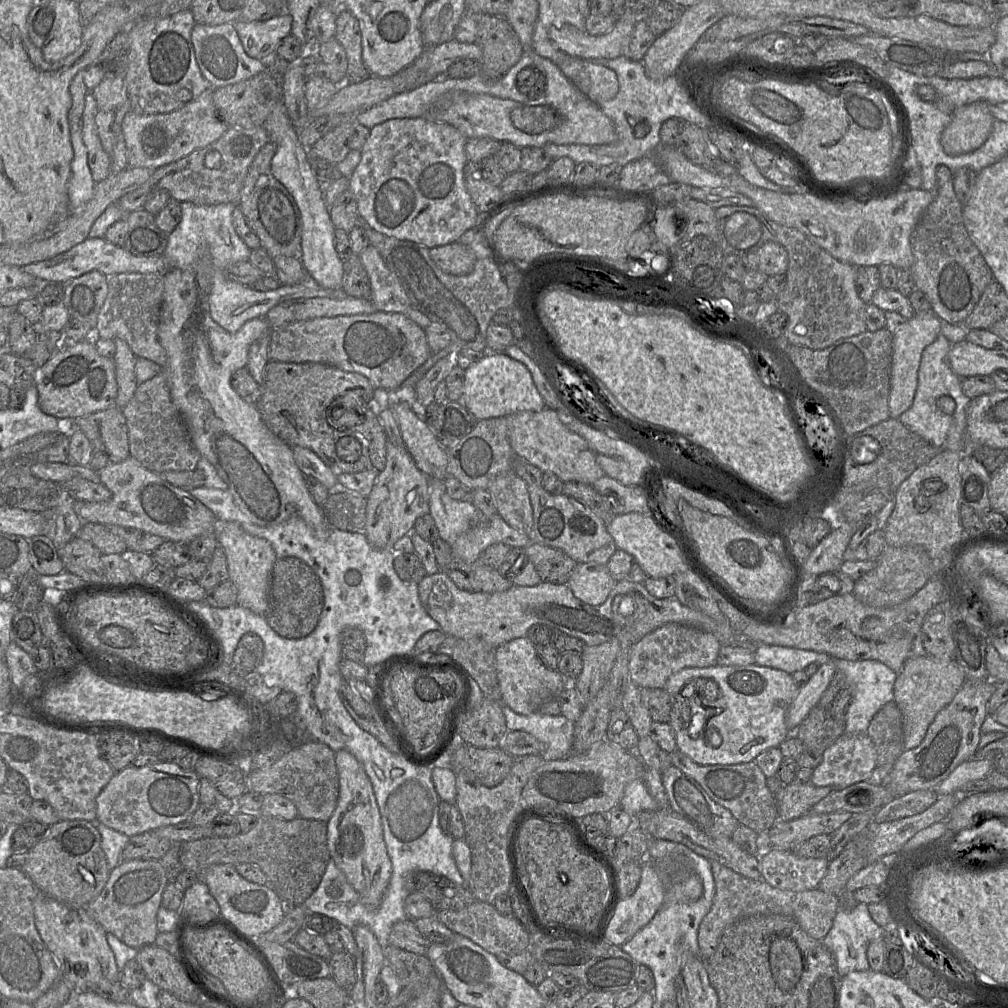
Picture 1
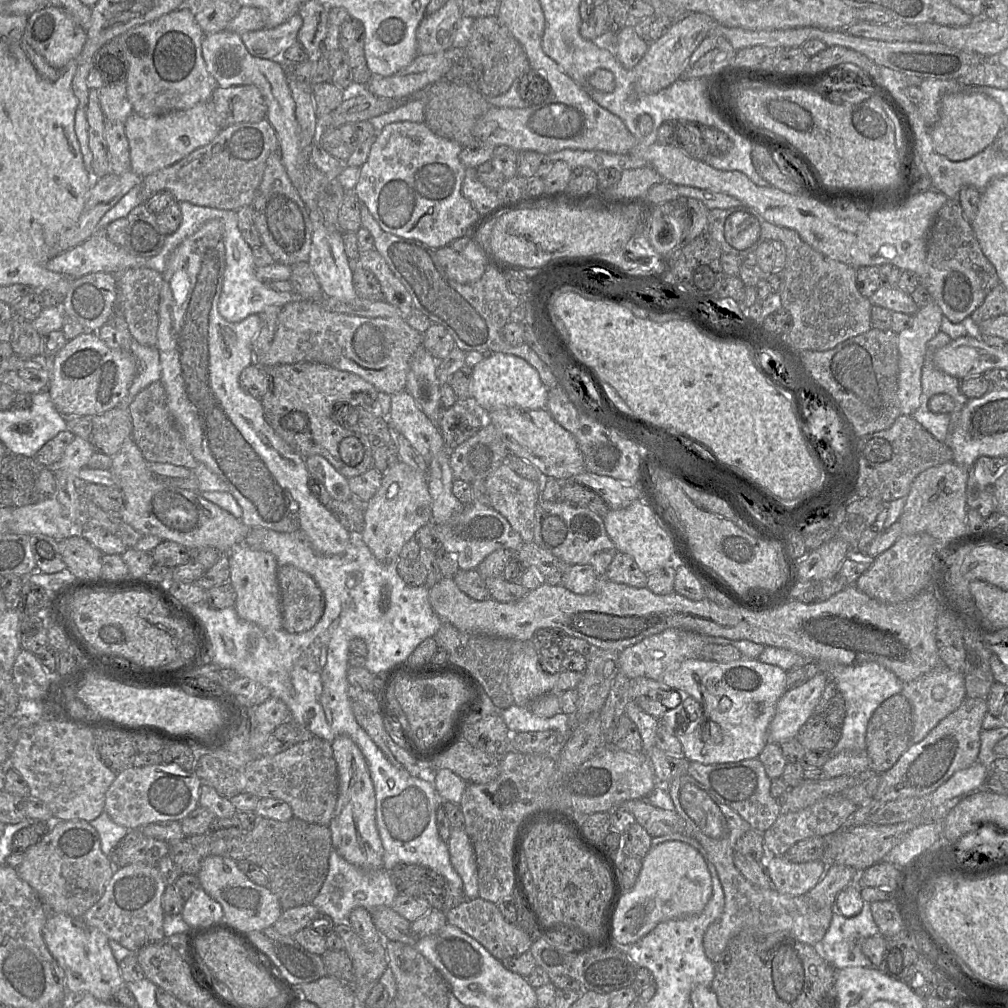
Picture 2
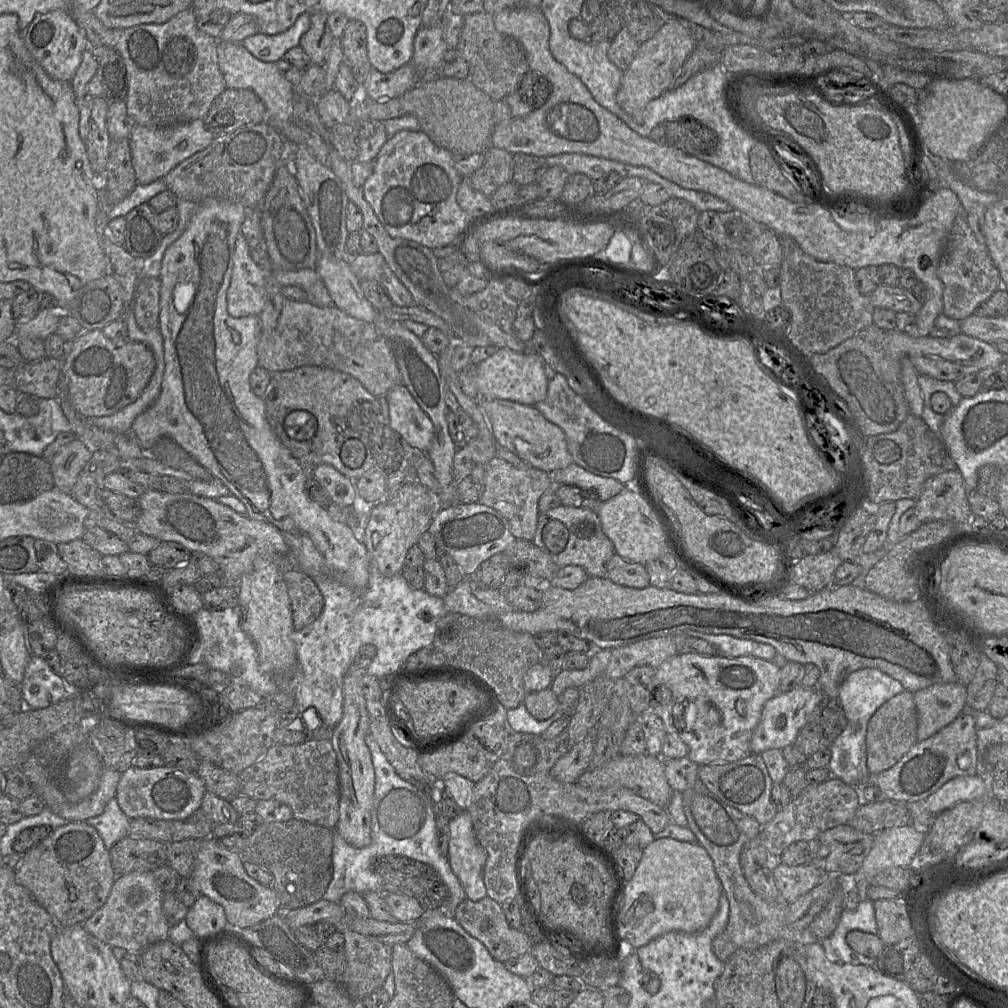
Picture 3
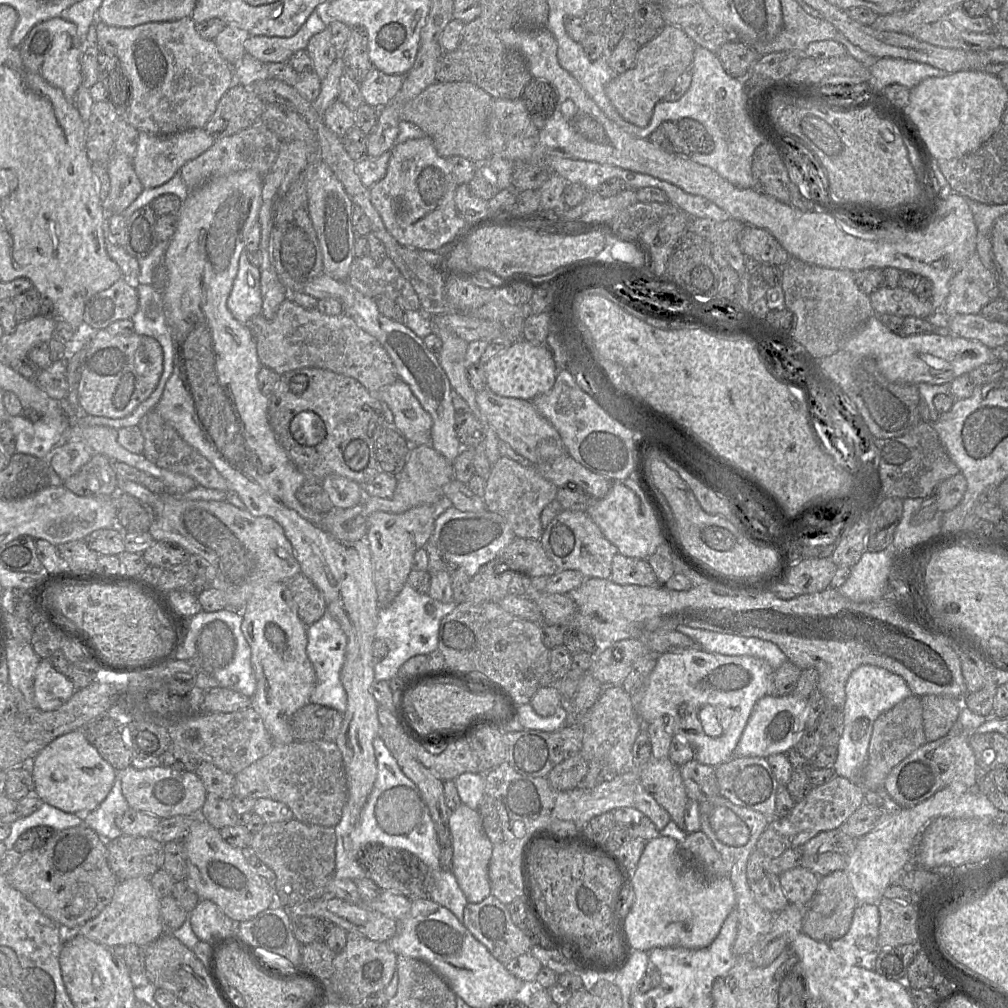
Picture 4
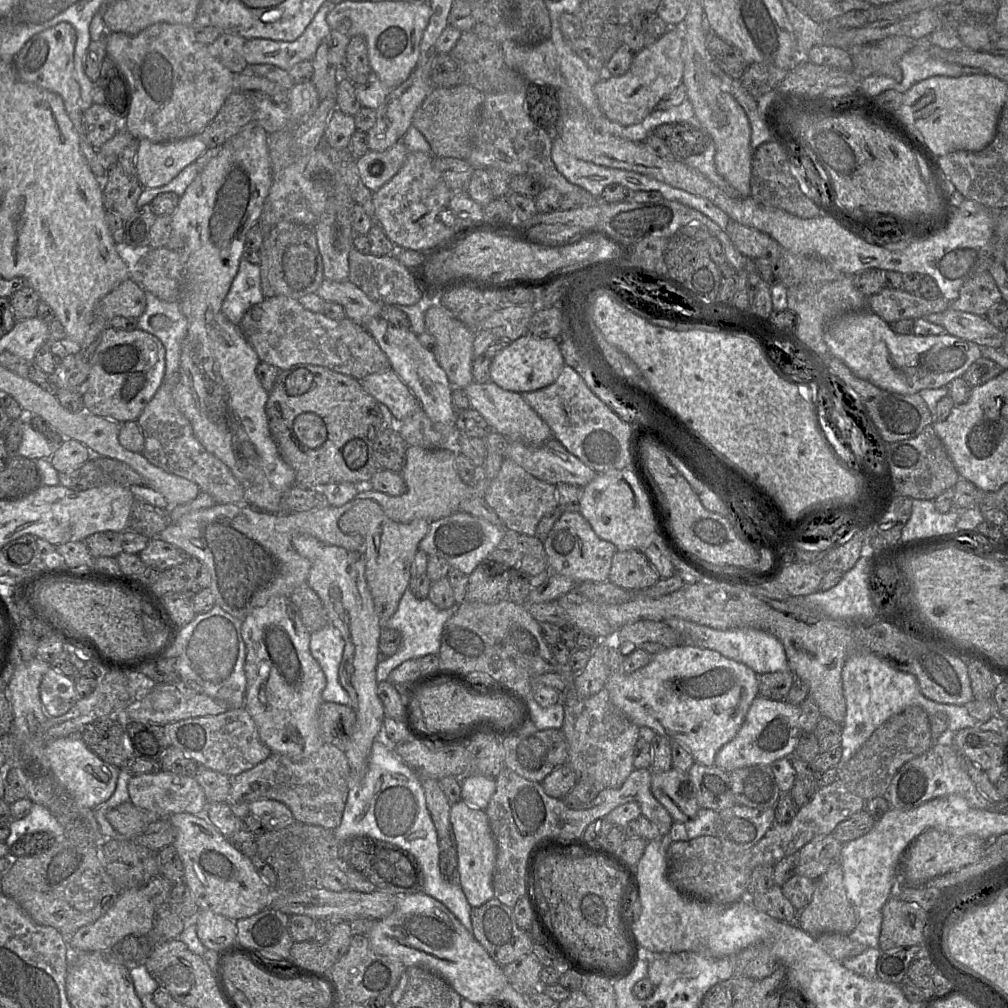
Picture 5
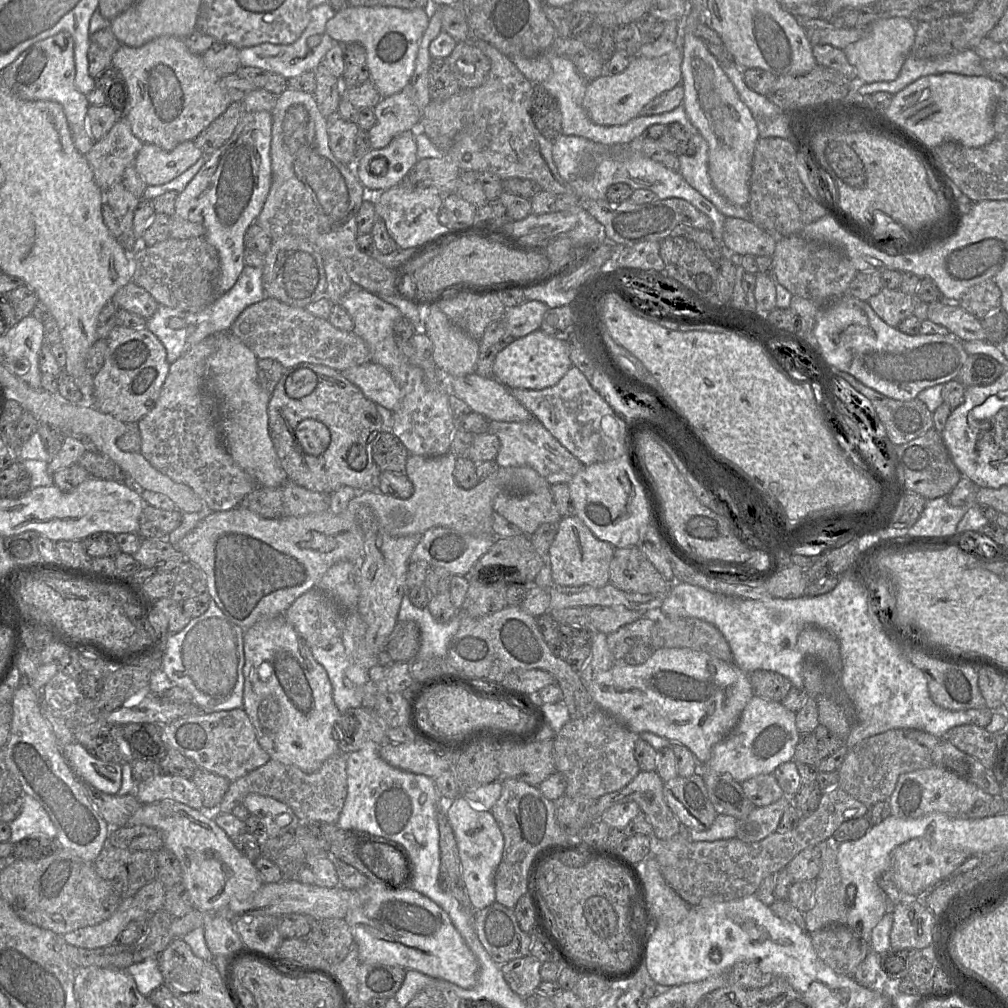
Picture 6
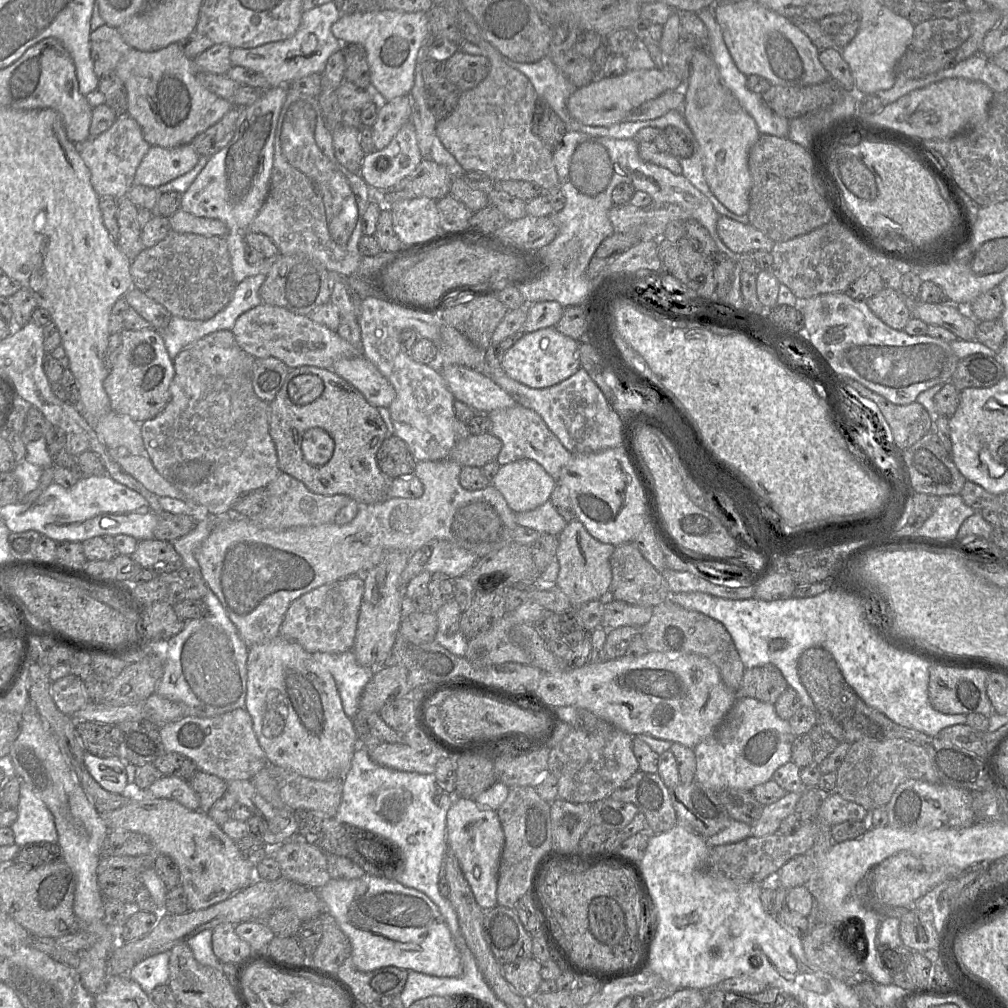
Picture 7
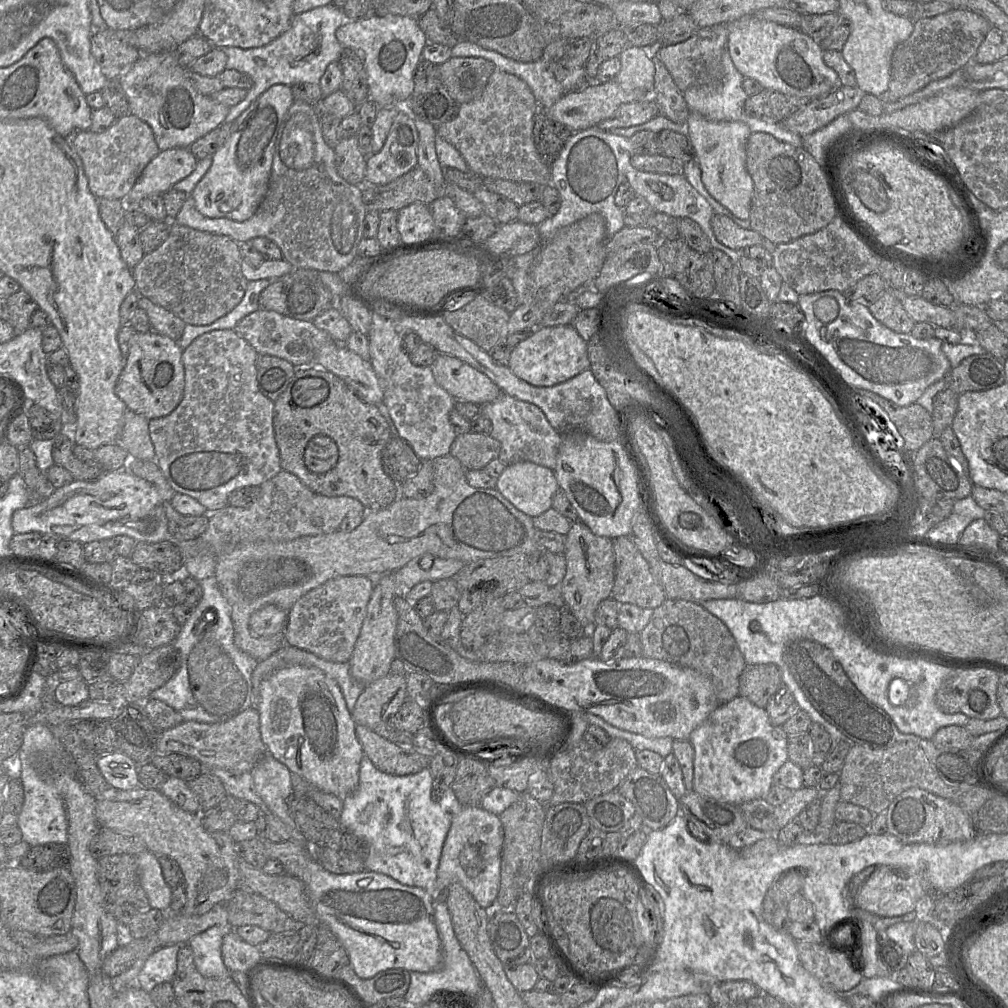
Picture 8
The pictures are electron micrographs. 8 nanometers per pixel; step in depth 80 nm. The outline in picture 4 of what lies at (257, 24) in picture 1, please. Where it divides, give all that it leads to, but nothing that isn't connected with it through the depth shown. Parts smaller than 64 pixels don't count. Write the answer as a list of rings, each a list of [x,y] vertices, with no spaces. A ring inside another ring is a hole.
[[[313,11],[297,33],[291,37],[250,36],[244,43],[245,52],[263,63],[287,62],[295,52],[306,49],[309,40],[323,31],[327,24]]]

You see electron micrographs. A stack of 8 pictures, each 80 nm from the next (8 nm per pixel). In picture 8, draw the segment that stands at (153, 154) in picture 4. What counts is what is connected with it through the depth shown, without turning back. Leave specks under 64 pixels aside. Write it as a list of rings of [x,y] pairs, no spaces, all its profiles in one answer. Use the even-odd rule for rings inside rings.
[[[189,148],[161,150],[144,168],[125,201],[137,205],[149,195],[163,195],[175,183],[189,176],[197,162]]]

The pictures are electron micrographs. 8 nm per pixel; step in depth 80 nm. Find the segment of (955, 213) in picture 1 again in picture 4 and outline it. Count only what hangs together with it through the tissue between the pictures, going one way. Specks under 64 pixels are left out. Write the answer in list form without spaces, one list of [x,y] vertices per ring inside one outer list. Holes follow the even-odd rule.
[[[974,252],[950,280],[943,311],[948,316],[979,314],[984,306],[999,296],[995,276]]]

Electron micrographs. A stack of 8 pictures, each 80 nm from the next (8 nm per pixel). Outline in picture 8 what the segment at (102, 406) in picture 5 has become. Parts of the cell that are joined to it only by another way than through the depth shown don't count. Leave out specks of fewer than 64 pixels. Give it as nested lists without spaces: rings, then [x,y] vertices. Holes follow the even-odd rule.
[[[154,330],[136,332],[132,336],[125,366],[115,386],[115,394],[129,411],[152,420],[164,417],[175,410],[183,398],[185,385],[181,360],[183,350],[176,341]]]

